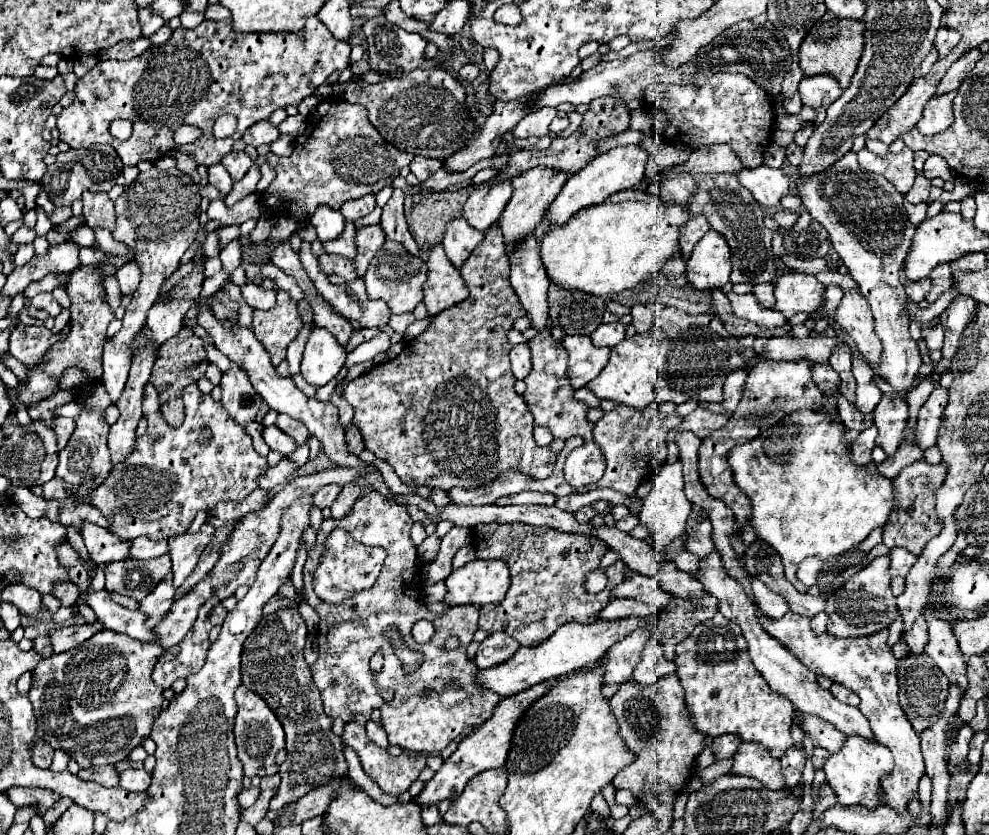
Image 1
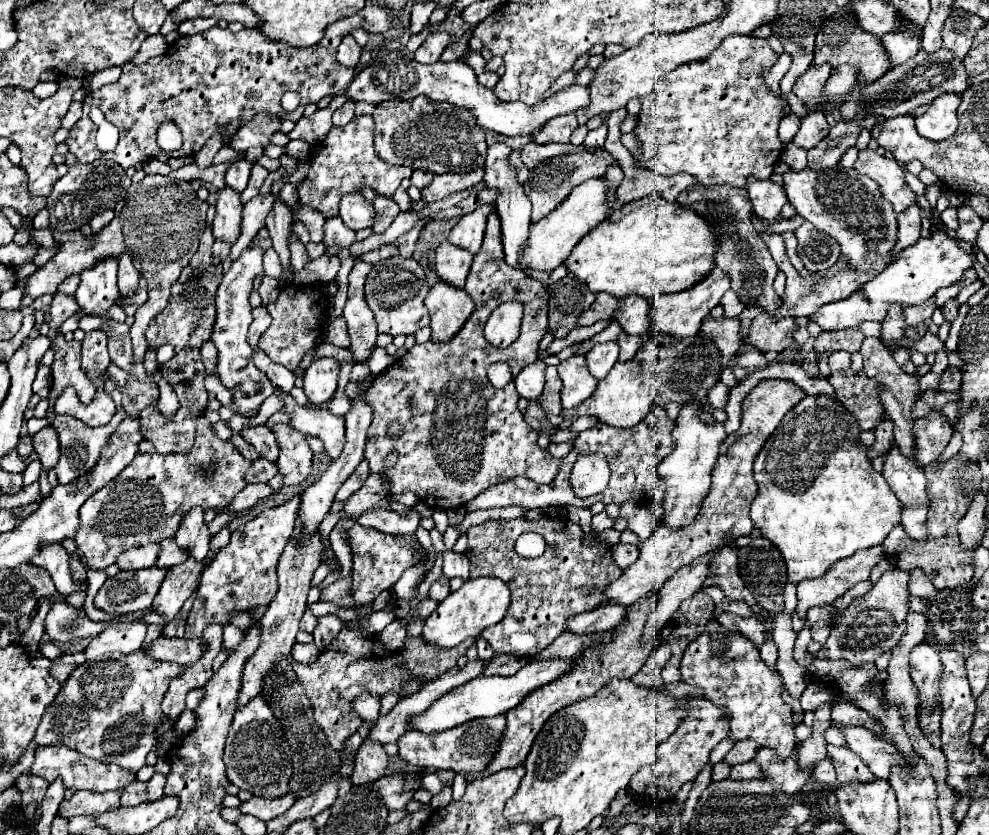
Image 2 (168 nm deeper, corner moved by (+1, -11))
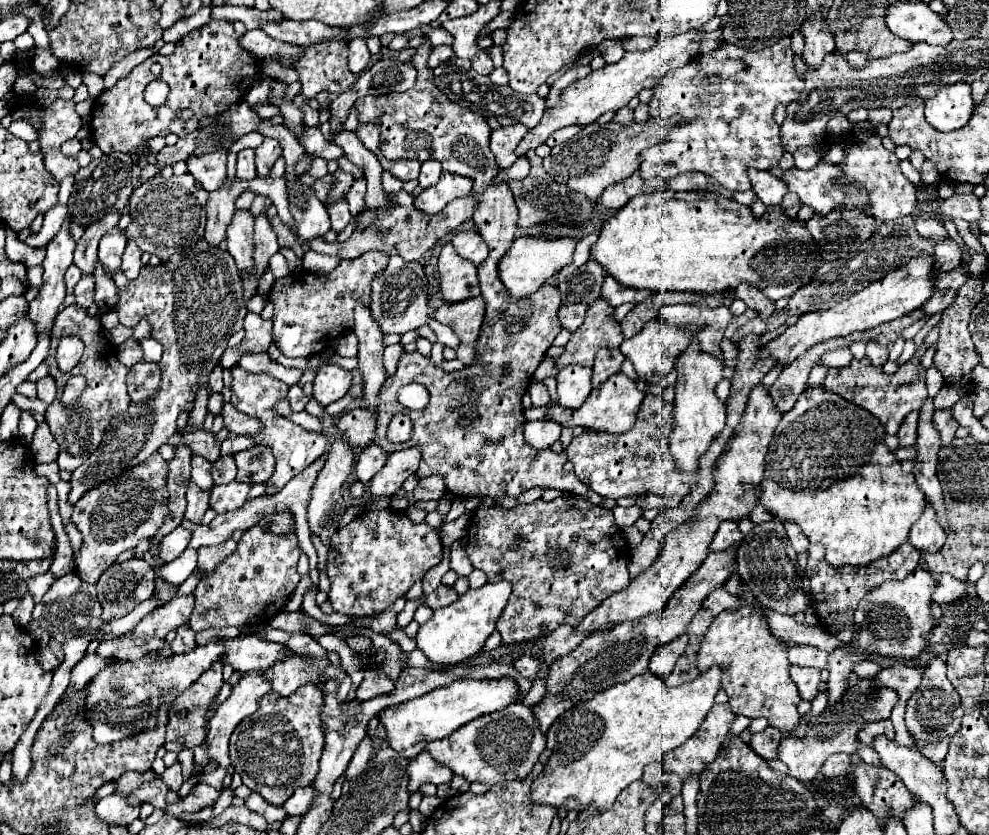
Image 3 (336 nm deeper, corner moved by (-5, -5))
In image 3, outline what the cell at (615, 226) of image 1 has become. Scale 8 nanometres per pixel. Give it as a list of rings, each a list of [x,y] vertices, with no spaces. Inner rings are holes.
[[[670,188],[638,194],[620,208],[602,226],[598,242],[590,248],[590,258],[602,264],[606,274],[630,288],[646,288],[652,292],[718,292],[736,288],[738,282],[746,280],[754,282],[754,286],[762,286],[770,300],[792,296],[800,286],[810,282],[822,260],[818,258],[818,250],[806,226],[786,218],[782,208],[766,210],[762,218],[756,218],[748,206],[742,206],[736,200],[712,192],[674,192]]]

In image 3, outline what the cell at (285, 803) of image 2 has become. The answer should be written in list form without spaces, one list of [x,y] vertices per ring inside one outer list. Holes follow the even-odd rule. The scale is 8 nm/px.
[[[312,786],[298,788],[298,790],[284,802],[284,810],[286,810],[286,814],[288,814],[288,816],[304,814],[304,812],[310,808],[312,796],[314,796],[314,788],[312,788]]]

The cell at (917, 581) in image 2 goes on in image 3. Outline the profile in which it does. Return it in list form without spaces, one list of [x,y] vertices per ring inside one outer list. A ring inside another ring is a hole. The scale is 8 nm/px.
[[[940,574],[934,594],[932,594],[932,600],[938,604],[948,604],[948,602],[958,600],[964,594],[966,594],[966,584],[962,580],[956,580],[950,574]]]

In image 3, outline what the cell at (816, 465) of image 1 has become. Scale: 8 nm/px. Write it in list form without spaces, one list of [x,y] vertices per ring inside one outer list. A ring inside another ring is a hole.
[[[814,386],[814,388],[808,388],[804,390],[800,396],[798,396],[798,402],[794,404],[794,408],[790,412],[784,414],[784,418],[780,420],[778,428],[774,430],[774,436],[772,436],[772,442],[770,442],[770,450],[766,454],[766,464],[772,470],[770,476],[766,476],[762,480],[762,494],[760,494],[760,504],[774,516],[778,518],[780,522],[794,522],[802,528],[804,536],[810,540],[810,542],[820,542],[824,548],[826,548],[826,560],[828,564],[832,564],[834,568],[842,568],[846,564],[852,564],[852,566],[866,566],[870,564],[872,560],[880,558],[880,556],[886,556],[890,552],[894,552],[900,544],[904,544],[908,540],[908,532],[912,528],[912,524],[920,518],[922,510],[924,510],[924,494],[922,490],[918,488],[916,480],[914,480],[914,474],[912,474],[912,460],[896,460],[894,454],[886,448],[884,444],[884,428],[882,424],[878,422],[878,418],[874,418],[868,410],[862,410],[860,406],[844,400],[842,396],[826,390],[824,386]]]

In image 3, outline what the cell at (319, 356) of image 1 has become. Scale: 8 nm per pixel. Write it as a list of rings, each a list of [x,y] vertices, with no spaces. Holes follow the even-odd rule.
[[[324,364],[318,368],[318,374],[314,378],[314,398],[326,406],[336,400],[340,400],[352,382],[352,374],[340,366]]]

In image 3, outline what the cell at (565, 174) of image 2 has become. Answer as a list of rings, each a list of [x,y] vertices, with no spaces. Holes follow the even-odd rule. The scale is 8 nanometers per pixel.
[[[680,118],[642,124],[632,122],[628,126],[616,122],[608,122],[604,126],[584,126],[570,142],[552,148],[552,152],[544,158],[544,170],[554,178],[554,182],[564,184],[572,192],[584,194],[590,202],[598,202],[608,186],[632,176],[640,166],[640,152],[646,146],[656,146],[658,142],[664,142],[666,126],[674,126],[678,122]]]

